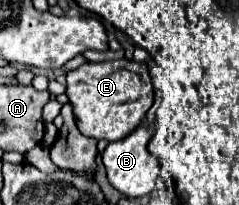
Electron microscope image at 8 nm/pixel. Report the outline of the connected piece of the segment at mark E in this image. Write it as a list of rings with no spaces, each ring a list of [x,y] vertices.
[[[128,59],[84,63],[78,69],[68,71],[66,79],[68,101],[74,107],[78,129],[86,137],[120,141],[140,125],[154,103],[154,87],[146,63],[136,63]]]

